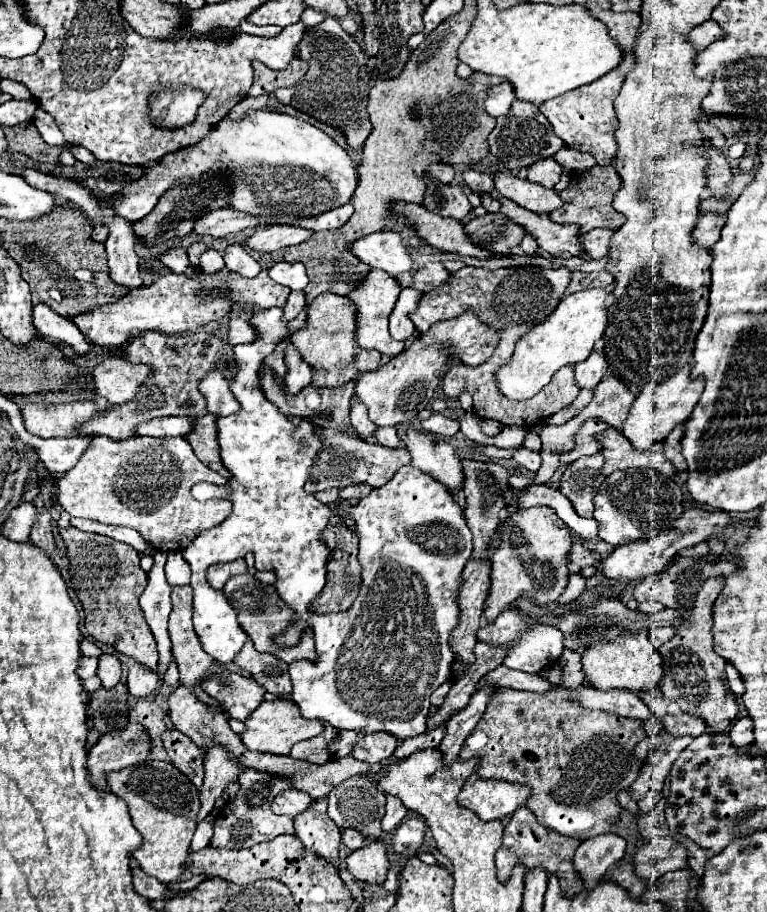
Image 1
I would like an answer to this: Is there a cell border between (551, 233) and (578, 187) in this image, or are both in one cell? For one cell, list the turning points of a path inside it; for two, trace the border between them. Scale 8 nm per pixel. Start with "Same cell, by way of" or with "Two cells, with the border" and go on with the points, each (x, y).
Two cells, with the border (548, 215), (548, 217), (553, 222), (556, 223), (578, 224), (580, 231), (582, 233)

